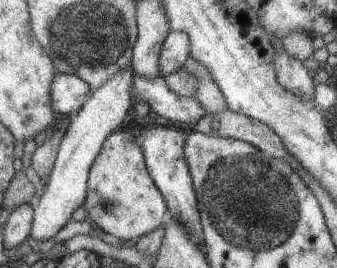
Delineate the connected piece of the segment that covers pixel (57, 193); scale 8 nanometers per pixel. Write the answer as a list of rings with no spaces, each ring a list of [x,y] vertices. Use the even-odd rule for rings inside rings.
[[[131,65],[112,75],[99,89],[92,91],[82,108],[69,119],[44,195],[40,197],[38,207],[33,209],[30,238],[40,242],[54,238],[70,221],[74,211],[85,203],[91,166],[100,154],[104,141],[122,127],[132,107],[131,90],[135,75]]]

